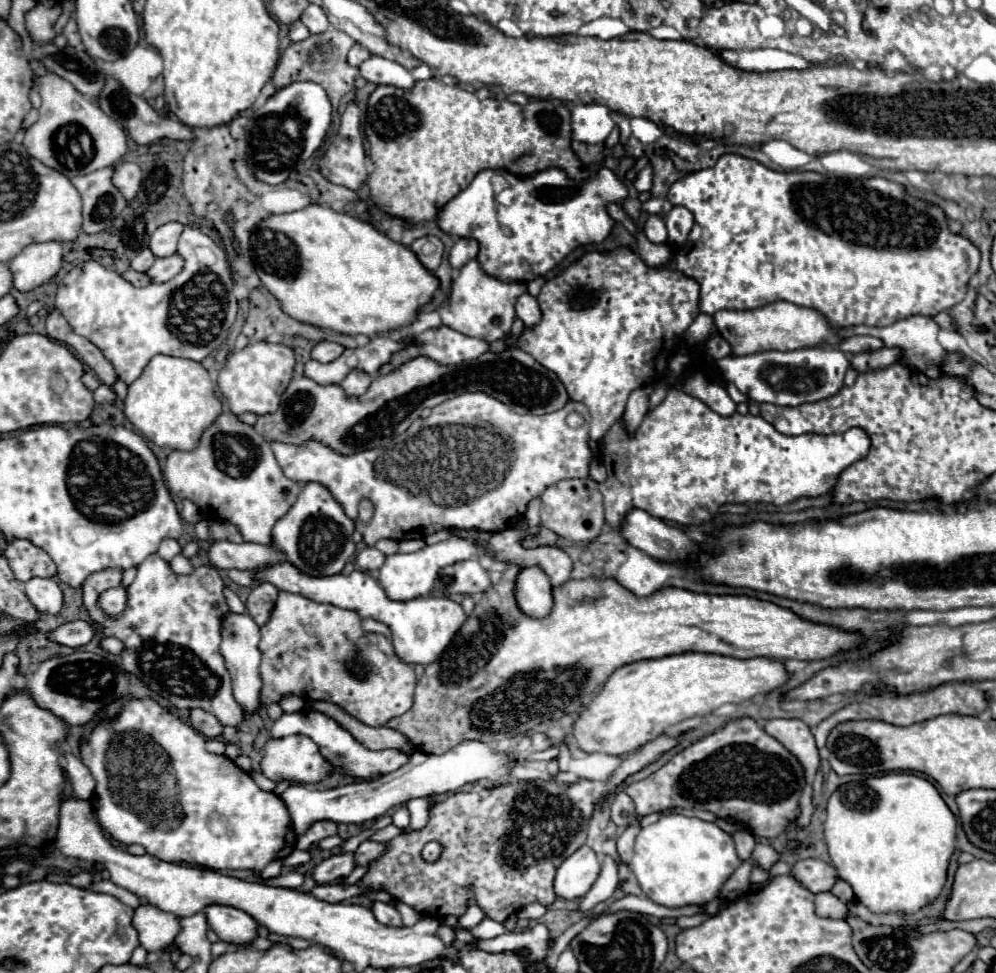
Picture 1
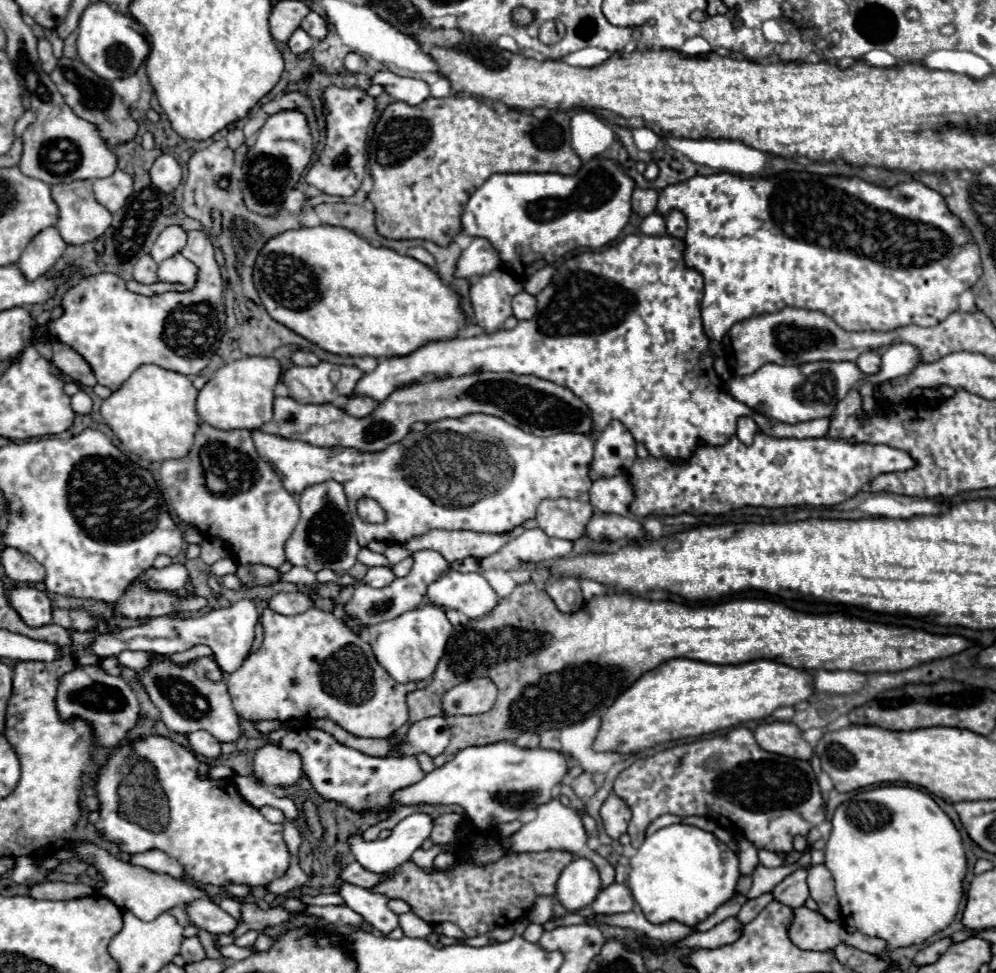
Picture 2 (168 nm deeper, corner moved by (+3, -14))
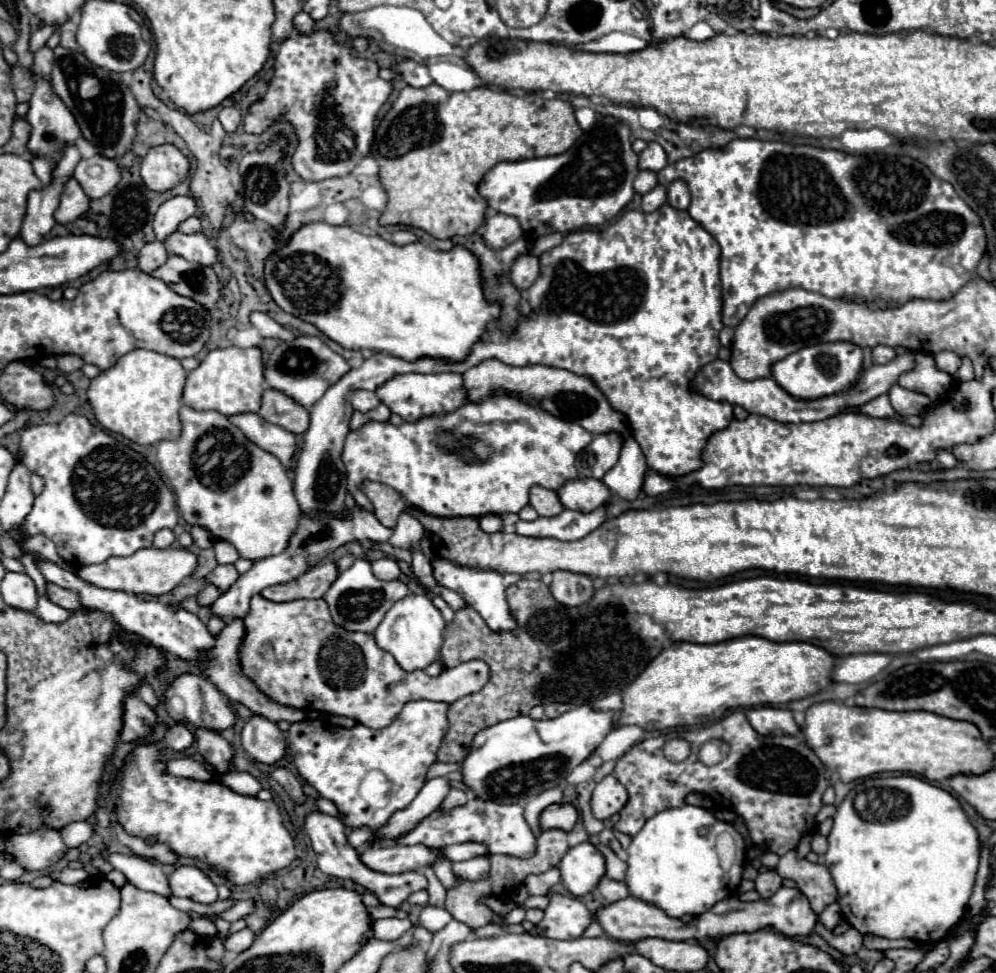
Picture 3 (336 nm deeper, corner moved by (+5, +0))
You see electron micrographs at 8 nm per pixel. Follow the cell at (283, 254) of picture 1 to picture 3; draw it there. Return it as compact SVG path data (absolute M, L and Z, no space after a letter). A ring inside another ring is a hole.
M310 223L300 227L290 241L276 253L272 253L266 259L266 285L270 289L272 299L276 301L276 305L280 309L284 309L290 315L296 315L302 321L308 321L312 325L316 325L324 335L328 335L332 341L336 341L338 345L342 345L344 349L372 349L372 351L386 351L388 355L400 357L404 361L418 361L422 357L430 357L430 359L442 359L448 363L458 363L464 361L470 355L470 349L476 341L482 339L482 335L486 333L490 323L496 323L500 319L502 307L498 303L492 303L484 297L482 291L482 277L480 277L480 261L478 257L468 251L462 245L454 245L450 251L434 251L422 243L410 243L404 247L398 247L390 241L384 241L378 235L362 235L350 227L338 227L338 225L328 225L328 223Z

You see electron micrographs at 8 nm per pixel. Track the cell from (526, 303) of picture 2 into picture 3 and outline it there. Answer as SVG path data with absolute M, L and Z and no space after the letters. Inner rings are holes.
M522 255L522 257L516 257L514 259L514 265L510 269L510 279L512 283L526 291L538 277L540 273L540 261L536 255Z

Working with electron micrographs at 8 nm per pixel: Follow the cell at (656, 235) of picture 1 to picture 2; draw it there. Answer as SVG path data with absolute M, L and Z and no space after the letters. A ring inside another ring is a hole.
M652 213L652 215L644 217L644 221L640 225L640 231L644 235L664 235L666 233L666 221L664 221L662 215Z

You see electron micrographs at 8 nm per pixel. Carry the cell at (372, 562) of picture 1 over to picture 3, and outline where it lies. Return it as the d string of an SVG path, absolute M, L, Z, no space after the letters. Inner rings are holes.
M382 557L382 559L372 561L372 571L382 581L394 581L402 573L402 571L398 571L398 563L392 561L392 559L388 559L388 557Z

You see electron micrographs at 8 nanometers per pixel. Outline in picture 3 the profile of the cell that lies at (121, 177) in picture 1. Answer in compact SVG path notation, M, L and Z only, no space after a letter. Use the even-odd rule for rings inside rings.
M102 155L82 159L74 171L74 179L90 199L100 199L110 193L120 181L120 167L116 161Z

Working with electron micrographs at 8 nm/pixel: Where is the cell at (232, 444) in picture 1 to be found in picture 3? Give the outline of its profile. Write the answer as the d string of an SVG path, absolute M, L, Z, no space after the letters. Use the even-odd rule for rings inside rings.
M184 405L180 407L180 423L180 437L176 441L160 441L155 447L156 459L152 459L152 465L163 481L170 481L184 521L188 525L208 529L214 539L232 543L242 559L260 561L264 557L282 553L300 519L292 481L288 479L282 463L268 451L250 443L244 433L218 411L194 411L192 407Z

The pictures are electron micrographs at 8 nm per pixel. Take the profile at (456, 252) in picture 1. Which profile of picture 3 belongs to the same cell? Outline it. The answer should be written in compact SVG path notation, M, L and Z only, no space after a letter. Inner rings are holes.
M490 213L486 217L486 231L484 231L484 241L488 247L492 249L502 249L510 243L514 243L516 239L520 239L522 227L518 225L516 217L504 215L504 213Z

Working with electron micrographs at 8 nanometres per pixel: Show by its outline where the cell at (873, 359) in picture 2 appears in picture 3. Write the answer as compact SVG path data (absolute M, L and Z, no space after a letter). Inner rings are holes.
M878 345L872 349L872 357L874 357L874 363L888 363L896 357L896 351L892 347L886 347L886 345Z

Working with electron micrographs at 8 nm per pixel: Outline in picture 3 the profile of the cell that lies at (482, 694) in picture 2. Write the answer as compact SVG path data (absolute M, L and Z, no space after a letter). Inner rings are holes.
M260 595L250 601L250 611L244 617L246 635L240 647L240 665L248 679L252 679L258 689L272 701L296 707L302 711L322 711L328 715L350 717L372 729L382 729L394 721L408 701L430 699L442 703L454 703L470 693L480 691L488 681L488 665L484 661L466 661L458 667L444 669L442 675L430 677L424 671L404 671L390 653L378 649L374 635L368 633L348 633L346 629L334 625L324 599L296 599L286 603L272 603Z

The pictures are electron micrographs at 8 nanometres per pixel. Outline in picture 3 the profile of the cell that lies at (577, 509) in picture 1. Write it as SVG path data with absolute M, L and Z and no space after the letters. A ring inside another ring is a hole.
M538 485L530 489L530 505L536 509L540 517L554 517L564 509L558 501L558 495L552 489L544 489Z

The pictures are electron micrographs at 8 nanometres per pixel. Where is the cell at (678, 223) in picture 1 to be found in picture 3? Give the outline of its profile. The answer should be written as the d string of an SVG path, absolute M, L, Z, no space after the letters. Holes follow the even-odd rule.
M678 179L678 181L672 181L668 185L668 203L676 209L688 209L690 205L690 189L686 185L686 181Z

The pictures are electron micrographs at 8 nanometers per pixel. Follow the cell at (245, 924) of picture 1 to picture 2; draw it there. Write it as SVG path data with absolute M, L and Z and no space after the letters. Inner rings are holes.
M198 899L190 903L186 907L186 913L198 929L208 931L210 935L232 935L232 931L238 927L238 921L232 919L228 913L224 913L210 899Z

